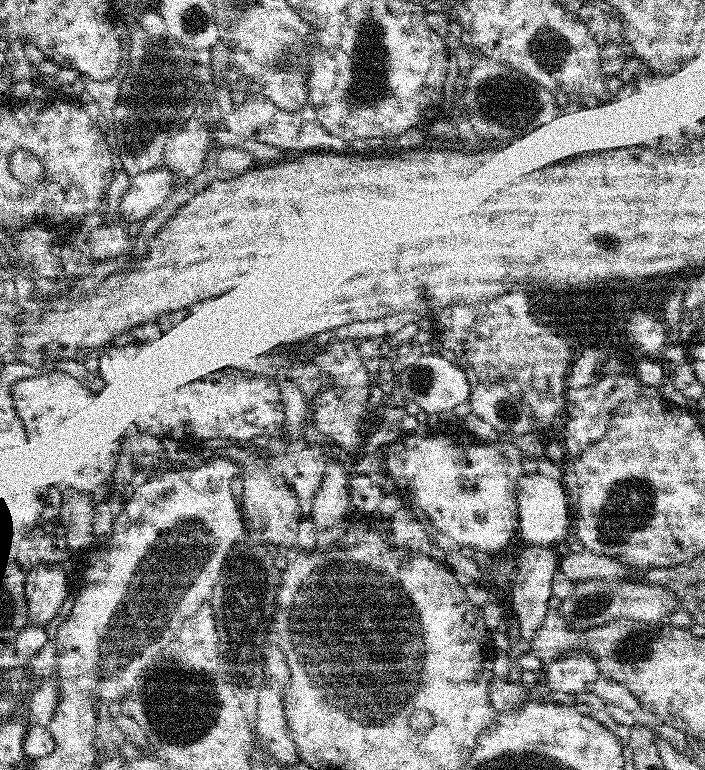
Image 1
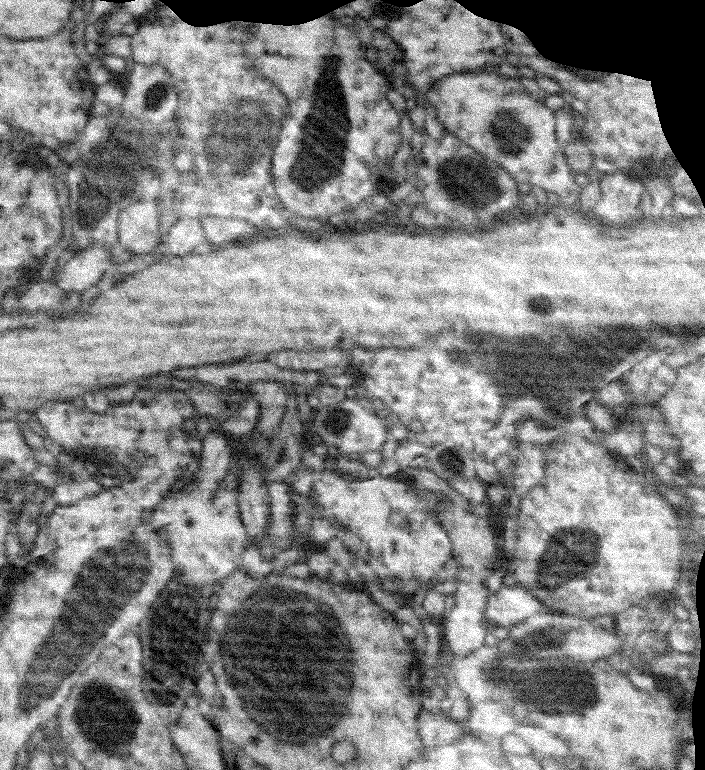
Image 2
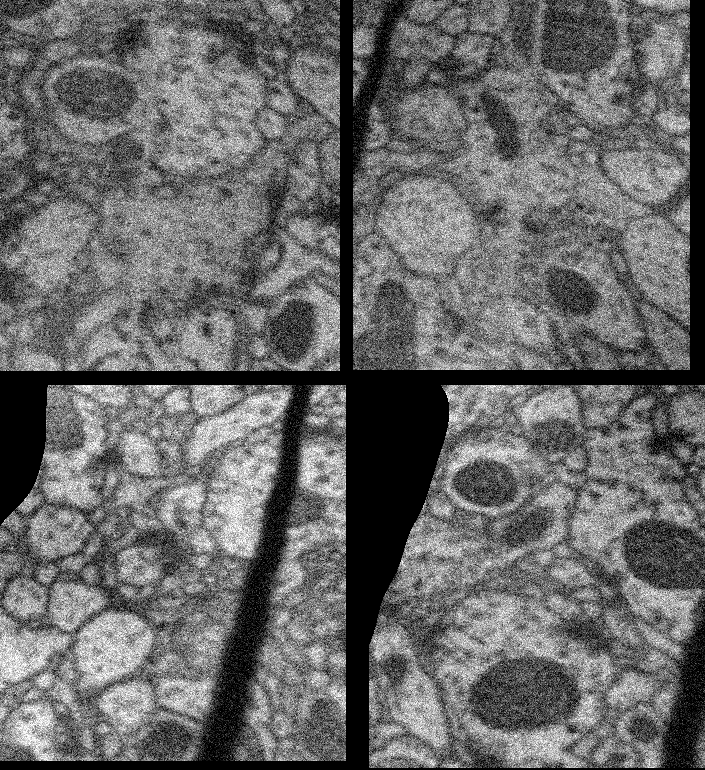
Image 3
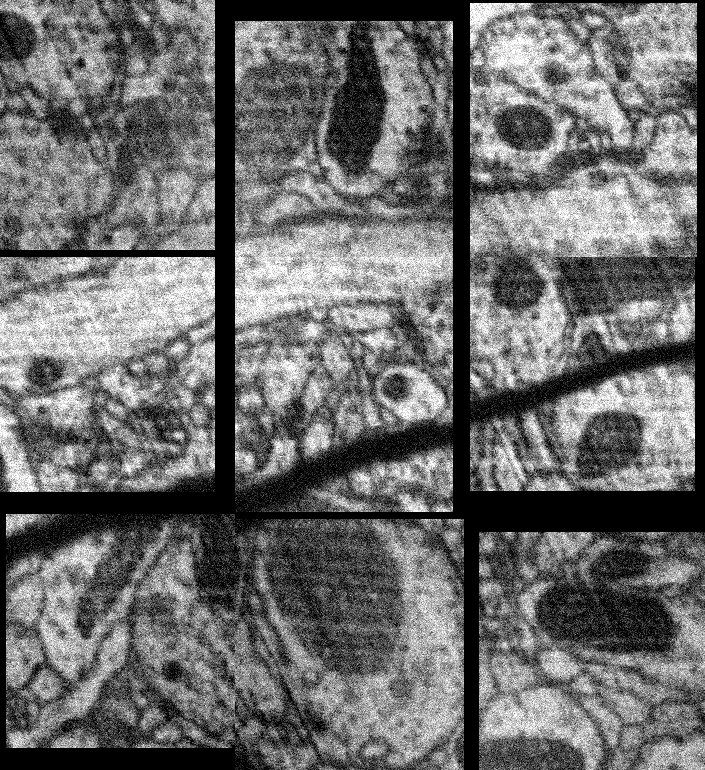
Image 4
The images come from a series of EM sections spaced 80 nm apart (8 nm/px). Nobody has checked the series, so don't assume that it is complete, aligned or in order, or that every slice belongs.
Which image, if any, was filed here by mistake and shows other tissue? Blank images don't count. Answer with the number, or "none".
3

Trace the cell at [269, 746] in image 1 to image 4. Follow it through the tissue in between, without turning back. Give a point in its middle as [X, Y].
[266, 697]

